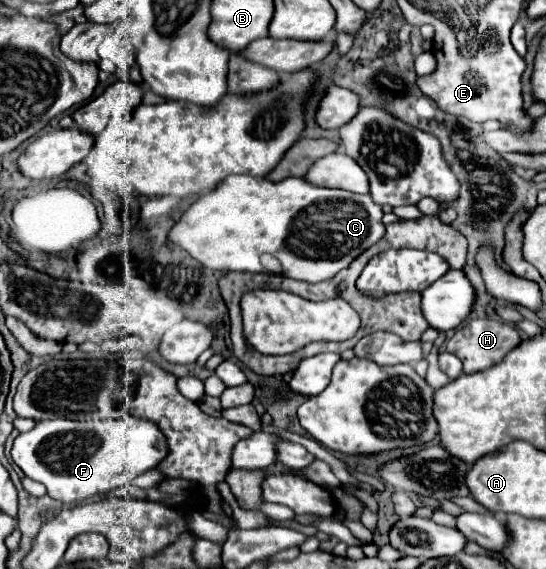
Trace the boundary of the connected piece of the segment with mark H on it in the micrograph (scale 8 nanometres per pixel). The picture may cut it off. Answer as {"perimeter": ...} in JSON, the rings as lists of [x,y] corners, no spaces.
{"perimeter":[[[475,318],[475,320],[469,320],[463,328],[459,328],[453,334],[453,338],[447,342],[447,350],[461,358],[465,374],[473,374],[473,372],[481,372],[485,368],[495,366],[497,362],[501,362],[505,358],[507,352],[517,348],[521,342],[523,342],[523,338],[521,338],[515,324],[489,320],[489,318],[485,318],[485,320]]]}

